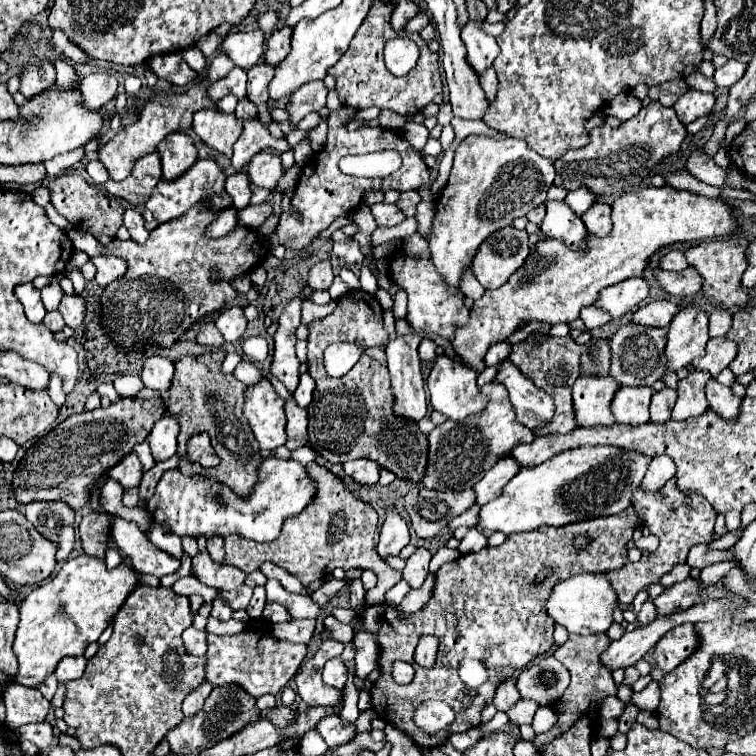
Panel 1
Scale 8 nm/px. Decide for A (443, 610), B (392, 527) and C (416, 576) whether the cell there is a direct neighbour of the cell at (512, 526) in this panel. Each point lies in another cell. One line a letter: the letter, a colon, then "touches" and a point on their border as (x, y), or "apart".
A: touches (569, 523)
B: apart
C: apart

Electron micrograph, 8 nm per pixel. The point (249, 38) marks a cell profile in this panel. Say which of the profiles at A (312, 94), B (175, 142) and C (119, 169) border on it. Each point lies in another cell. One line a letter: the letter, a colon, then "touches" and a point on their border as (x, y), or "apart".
A: apart
B: apart
C: touches (228, 56)

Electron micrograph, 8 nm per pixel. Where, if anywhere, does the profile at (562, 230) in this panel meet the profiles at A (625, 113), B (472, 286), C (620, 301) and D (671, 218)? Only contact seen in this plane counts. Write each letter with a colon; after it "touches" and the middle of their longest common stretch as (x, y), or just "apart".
A: apart
B: apart
C: apart
D: touches (570, 247)

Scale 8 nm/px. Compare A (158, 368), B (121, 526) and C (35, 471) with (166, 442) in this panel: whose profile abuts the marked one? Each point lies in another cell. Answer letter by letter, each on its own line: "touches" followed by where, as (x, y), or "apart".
A: apart
B: apart
C: touches (154, 423)

